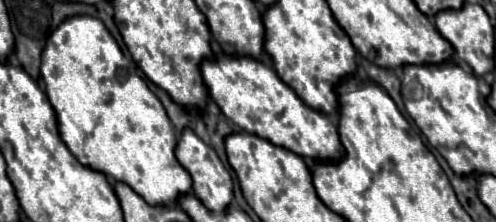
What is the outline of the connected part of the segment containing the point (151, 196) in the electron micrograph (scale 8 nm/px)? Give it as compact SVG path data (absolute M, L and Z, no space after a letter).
M73 16L67 18L49 38L43 58L41 76L45 82L45 92L51 106L57 112L59 132L71 154L87 168L99 170L115 182L127 184L151 206L169 206L177 202L179 196L191 192L191 176L175 158L175 130L167 118L167 112L159 98L149 90L147 82L141 78L139 68L125 56L109 34L105 24L93 16Z

